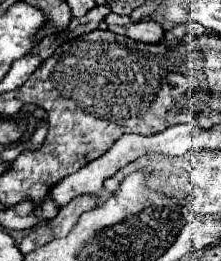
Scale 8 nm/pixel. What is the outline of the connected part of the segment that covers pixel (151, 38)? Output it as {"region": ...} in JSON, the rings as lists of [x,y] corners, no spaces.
{"region":[[[154,20],[132,22],[130,26],[110,26],[110,30],[116,34],[122,34],[122,36],[128,36],[136,42],[144,42],[144,44],[156,44],[164,36],[164,28]]]}

